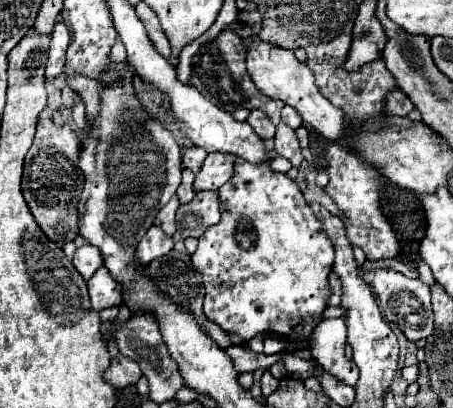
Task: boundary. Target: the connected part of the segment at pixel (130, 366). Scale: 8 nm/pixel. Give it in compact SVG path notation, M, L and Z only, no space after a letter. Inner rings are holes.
M119 353L119 357L115 357L111 361L111 365L107 367L107 371L103 373L103 379L111 385L115 385L117 389L127 387L127 385L135 385L141 377L141 369L133 359L127 359L125 355Z

